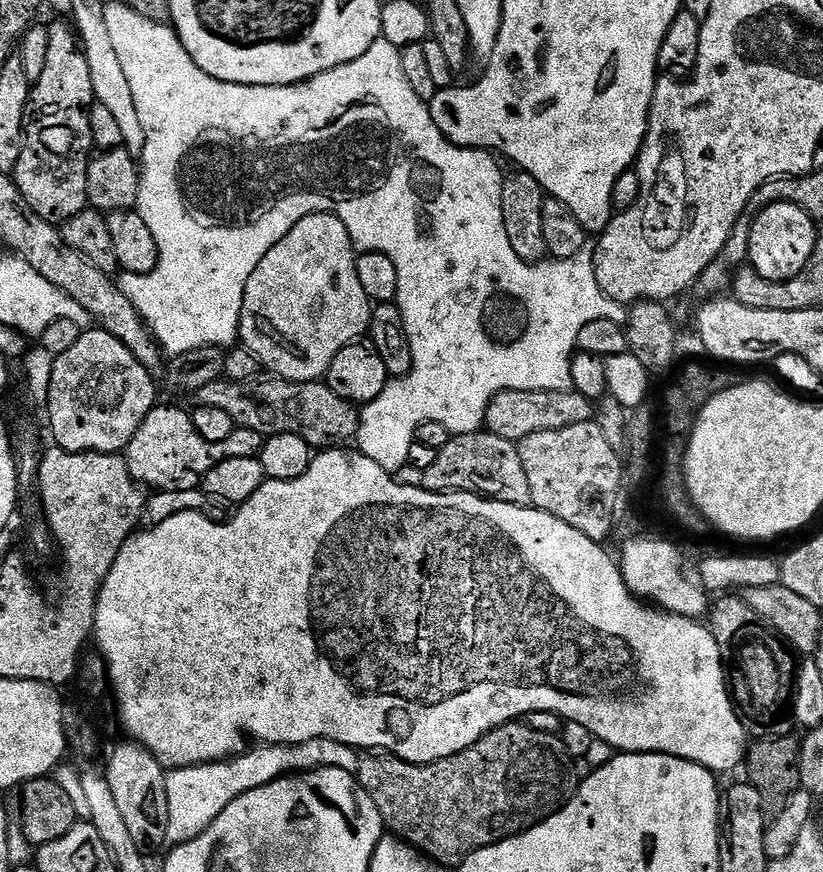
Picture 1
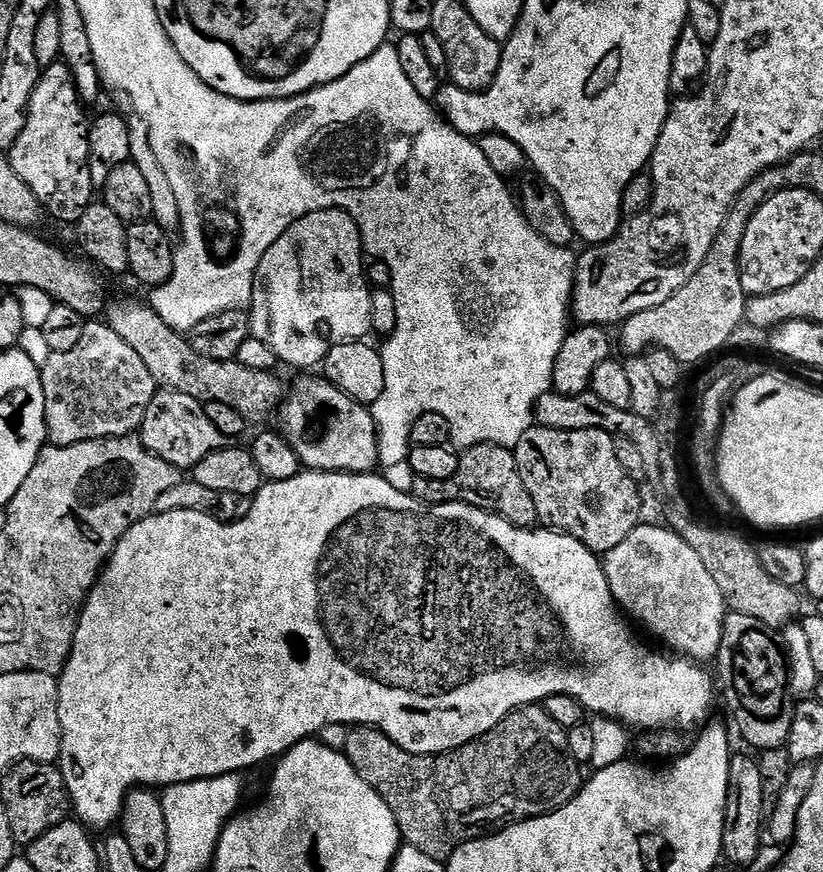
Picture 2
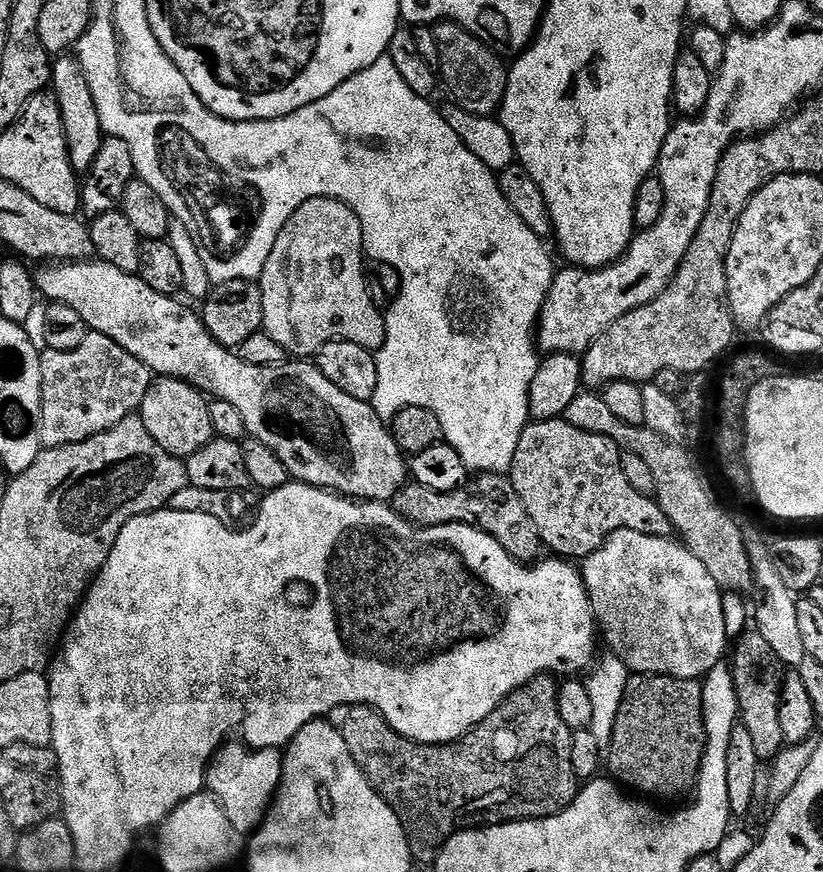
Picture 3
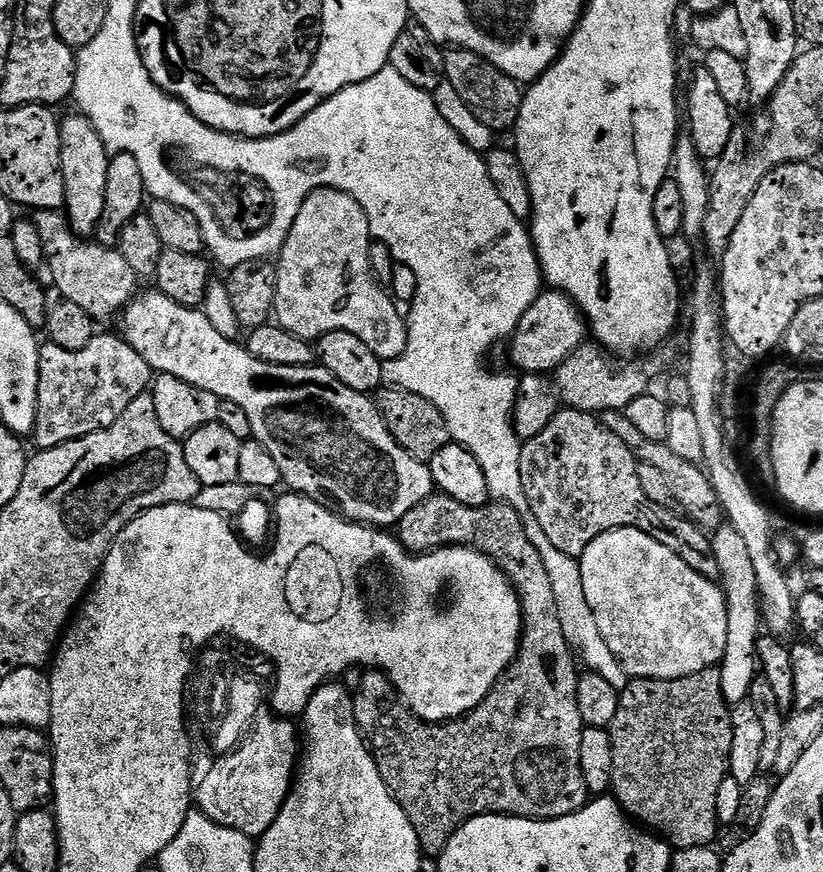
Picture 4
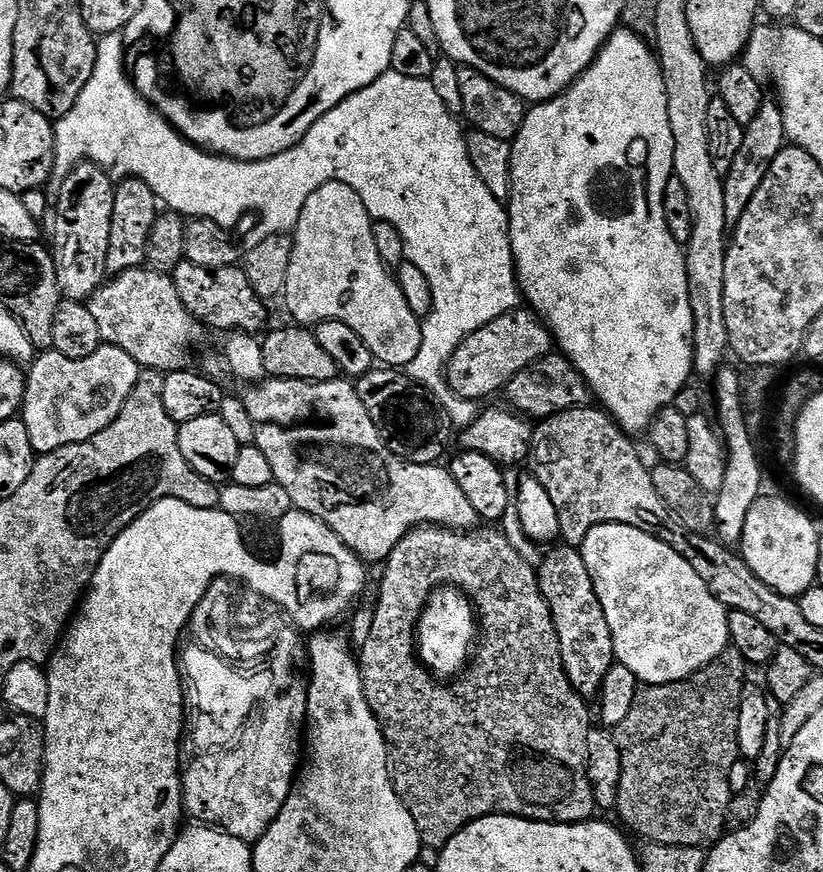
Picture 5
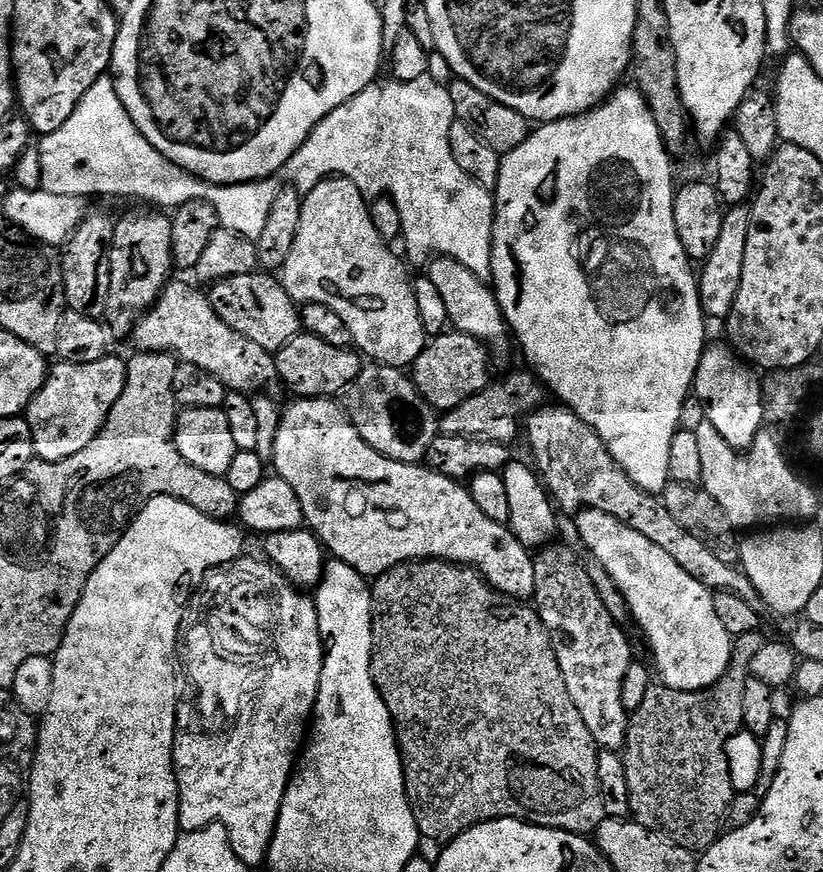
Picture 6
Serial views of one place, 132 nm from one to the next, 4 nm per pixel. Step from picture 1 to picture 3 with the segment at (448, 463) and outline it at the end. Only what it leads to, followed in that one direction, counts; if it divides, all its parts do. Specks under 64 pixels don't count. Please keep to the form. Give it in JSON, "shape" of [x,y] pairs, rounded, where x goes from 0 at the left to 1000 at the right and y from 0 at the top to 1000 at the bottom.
{"shape":[[[591,541],[580,545],[567,557],[550,564],[522,562],[522,557],[497,553],[491,556],[479,578],[486,591],[507,603],[576,601],[600,616],[627,642],[651,644],[657,641],[659,625],[654,603],[649,603],[649,594],[644,594],[639,580],[634,580],[634,571],[629,571],[616,545]]]}

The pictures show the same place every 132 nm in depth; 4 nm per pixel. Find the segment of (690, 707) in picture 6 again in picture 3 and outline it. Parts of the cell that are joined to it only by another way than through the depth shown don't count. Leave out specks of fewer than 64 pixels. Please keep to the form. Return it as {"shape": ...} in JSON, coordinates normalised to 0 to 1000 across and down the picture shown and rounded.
{"shape":[[[773,773],[761,787],[756,810],[751,810],[751,823],[746,828],[744,849],[736,854],[736,881],[759,905],[783,915],[803,913],[817,917],[842,907],[851,891],[855,857],[860,853],[855,831],[855,786],[851,780],[835,780],[818,775]]]}

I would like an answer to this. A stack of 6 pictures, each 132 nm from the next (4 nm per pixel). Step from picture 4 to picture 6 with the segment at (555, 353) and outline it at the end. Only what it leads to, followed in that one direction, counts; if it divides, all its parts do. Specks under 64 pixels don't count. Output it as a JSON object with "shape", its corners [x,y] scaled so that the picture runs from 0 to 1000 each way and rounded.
{"shape":[[[544,378],[516,393],[513,406],[508,406],[505,416],[499,419],[498,430],[510,451],[525,462],[525,467],[541,475],[595,440],[599,432],[593,408],[593,396],[581,388],[565,381]]]}

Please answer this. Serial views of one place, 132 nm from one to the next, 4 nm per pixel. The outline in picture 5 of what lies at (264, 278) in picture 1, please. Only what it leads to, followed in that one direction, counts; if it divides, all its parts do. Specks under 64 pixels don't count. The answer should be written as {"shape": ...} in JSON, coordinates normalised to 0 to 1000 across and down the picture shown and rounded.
{"shape":[[[407,206],[406,209],[396,209],[396,213],[386,213],[386,218],[382,218],[382,222],[377,222],[377,227],[372,227],[372,236],[367,236],[367,245],[362,250],[357,263],[357,279],[355,282],[355,295],[352,296],[352,310],[348,314],[348,328],[343,336],[343,345],[350,352],[350,358],[356,362],[358,370],[365,374],[383,374],[390,372],[392,367],[409,367],[411,369],[420,369],[420,374],[425,374],[425,378],[431,378],[435,388],[440,388],[440,392],[445,392],[445,397],[450,397],[453,409],[463,419],[480,422],[482,424],[495,423],[498,415],[503,415],[503,411],[508,411],[508,401],[513,397],[513,367],[504,362],[503,357],[498,356],[497,347],[486,331],[482,318],[467,304],[467,298],[462,295],[462,284],[457,281],[457,271],[452,267],[454,253],[451,245],[445,241],[445,236],[440,236],[440,227],[435,227],[435,222],[425,213],[420,213],[416,209]]]}

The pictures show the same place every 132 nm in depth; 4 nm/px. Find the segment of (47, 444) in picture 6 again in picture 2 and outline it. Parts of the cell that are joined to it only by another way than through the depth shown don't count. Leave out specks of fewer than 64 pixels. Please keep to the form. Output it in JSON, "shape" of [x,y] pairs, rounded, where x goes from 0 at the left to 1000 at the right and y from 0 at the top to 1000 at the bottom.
{"shape":[[[129,369],[103,370],[100,388],[90,401],[61,404],[55,419],[49,420],[51,452],[56,452],[56,493],[60,506],[69,514],[90,511],[95,507],[128,505],[140,500],[158,500],[169,492],[177,466],[192,447],[182,424],[159,397],[153,397]]]}

